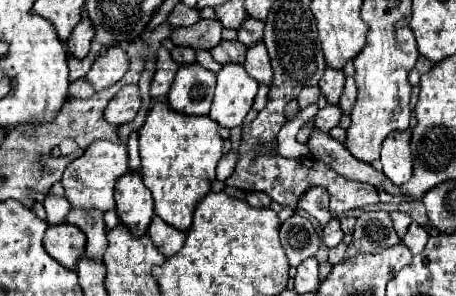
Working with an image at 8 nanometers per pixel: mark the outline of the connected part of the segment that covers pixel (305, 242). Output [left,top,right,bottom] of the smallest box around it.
[281,214,319,266]

